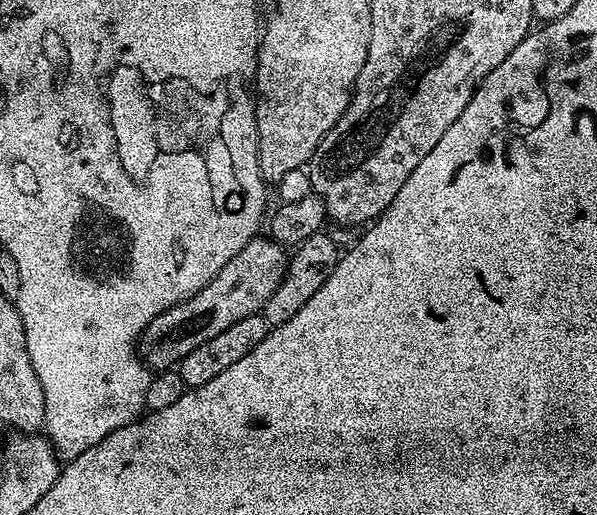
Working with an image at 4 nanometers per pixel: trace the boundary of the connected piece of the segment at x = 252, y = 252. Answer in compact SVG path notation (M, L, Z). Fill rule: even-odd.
M271 238L252 240L198 294L188 300L175 304L170 310L158 314L147 324L140 334L138 355L145 365L152 370L168 370L179 365L190 350L198 350L202 342L210 342L210 338L222 334L234 322L242 322L242 318L263 313L264 304L278 290L284 273L288 267L288 256L285 245L276 243Z

